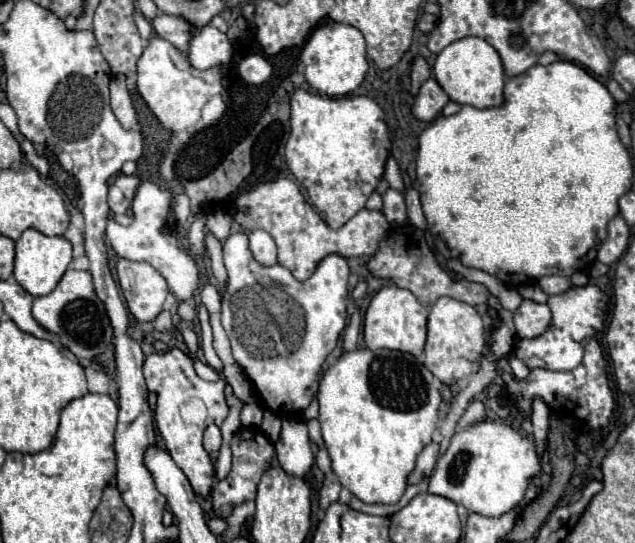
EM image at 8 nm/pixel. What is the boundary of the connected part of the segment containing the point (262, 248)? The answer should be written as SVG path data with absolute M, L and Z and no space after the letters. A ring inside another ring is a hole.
M254 231L248 235L248 247L252 251L252 257L264 265L264 267L270 267L270 265L276 265L276 243L274 239L266 233L266 231Z

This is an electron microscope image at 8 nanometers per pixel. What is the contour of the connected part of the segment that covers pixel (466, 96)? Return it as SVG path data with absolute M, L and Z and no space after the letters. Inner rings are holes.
M464 37L464 39L450 43L436 57L434 79L446 91L446 95L460 105L472 105L478 109L486 109L486 107L496 107L504 101L502 97L504 67L502 67L500 55L488 41L480 37Z

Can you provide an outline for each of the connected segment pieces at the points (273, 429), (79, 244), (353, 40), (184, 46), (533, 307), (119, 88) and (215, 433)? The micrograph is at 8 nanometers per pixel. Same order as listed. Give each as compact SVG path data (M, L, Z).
M264 409L264 419L262 419L262 425L260 429L266 433L266 437L270 441L276 441L280 437L280 427L282 427L282 421L278 415L274 415L270 409Z
M70 227L64 237L74 245L74 259L82 257L84 255L84 237L82 237L82 231L76 229L76 227Z
M328 23L314 29L302 49L300 59L306 65L306 81L310 83L310 87L328 97L342 97L352 93L360 87L368 73L364 37L358 29L344 23Z
M158 15L158 17L154 17L152 27L160 37L164 37L166 41L170 41L172 45L176 45L182 51L188 51L194 27L186 19L174 17L174 15Z
M522 301L522 305L514 311L514 327L518 337L534 339L542 335L550 325L550 309L548 305L538 305L534 301Z
M114 75L110 81L110 105L124 129L132 129L138 123L130 93L126 89L126 77L122 75Z
M208 425L206 431L204 431L204 449L210 453L212 459L218 457L220 445L222 445L222 433L220 433L220 429L216 425Z

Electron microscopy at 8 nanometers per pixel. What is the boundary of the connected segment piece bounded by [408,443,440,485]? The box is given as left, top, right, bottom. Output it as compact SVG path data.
M430 443L430 445L426 445L424 449L422 449L422 453L418 455L418 461L416 461L416 469L412 471L412 475L408 477L408 481L410 481L410 485L412 483L420 483L426 475L430 475L432 473L432 469L434 469L434 465L436 465L436 461L438 461L438 443Z

